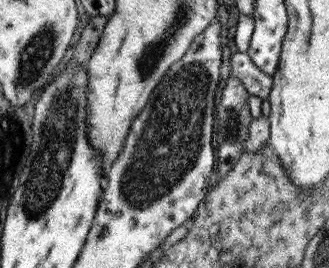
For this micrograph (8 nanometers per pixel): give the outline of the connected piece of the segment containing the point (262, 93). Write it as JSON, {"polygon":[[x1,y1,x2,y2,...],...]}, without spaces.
{"polygon":[[244,53,231,55,229,61,230,76,237,78,248,95,255,95,261,100,267,99,272,87,272,77,255,68,249,56]]}

